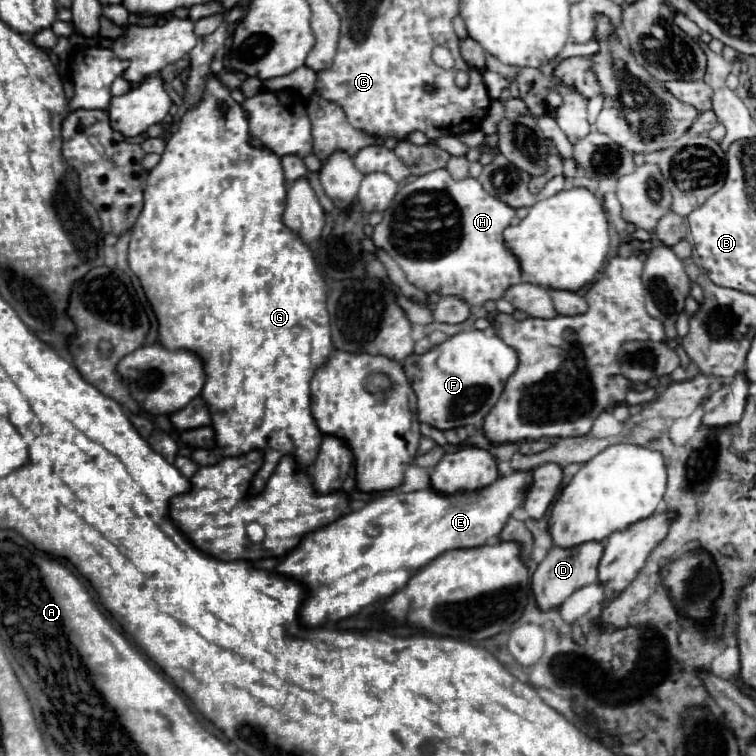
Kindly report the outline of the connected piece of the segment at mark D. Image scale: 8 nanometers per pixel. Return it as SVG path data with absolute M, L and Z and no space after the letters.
M589 541L581 543L573 549L561 549L551 547L547 557L537 565L535 573L531 575L531 591L535 595L537 607L541 611L549 611L553 607L559 607L575 589L581 589L585 585L591 585L597 581L597 565L603 555L603 543Z

